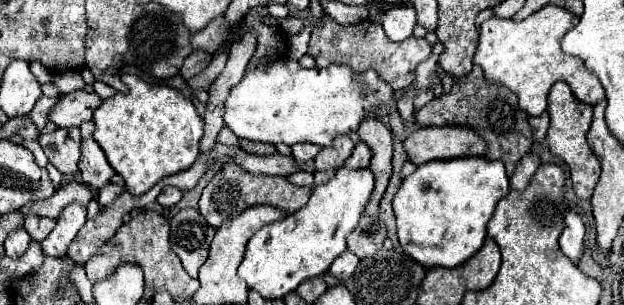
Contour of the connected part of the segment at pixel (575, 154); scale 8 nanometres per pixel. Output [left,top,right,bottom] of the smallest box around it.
[546,81,600,199]

